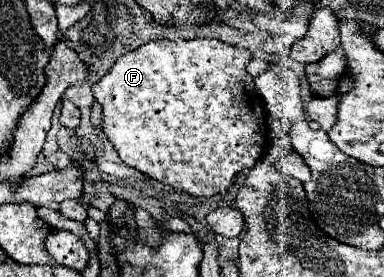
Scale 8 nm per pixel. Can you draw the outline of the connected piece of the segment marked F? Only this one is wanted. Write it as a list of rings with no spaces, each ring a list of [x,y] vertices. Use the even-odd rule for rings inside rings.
[[[202,38],[156,40],[118,58],[110,72],[92,86],[92,92],[102,104],[102,130],[122,162],[194,196],[226,192],[234,176],[250,170],[266,150],[266,110],[254,88],[254,78],[246,74],[250,58],[248,50]]]

